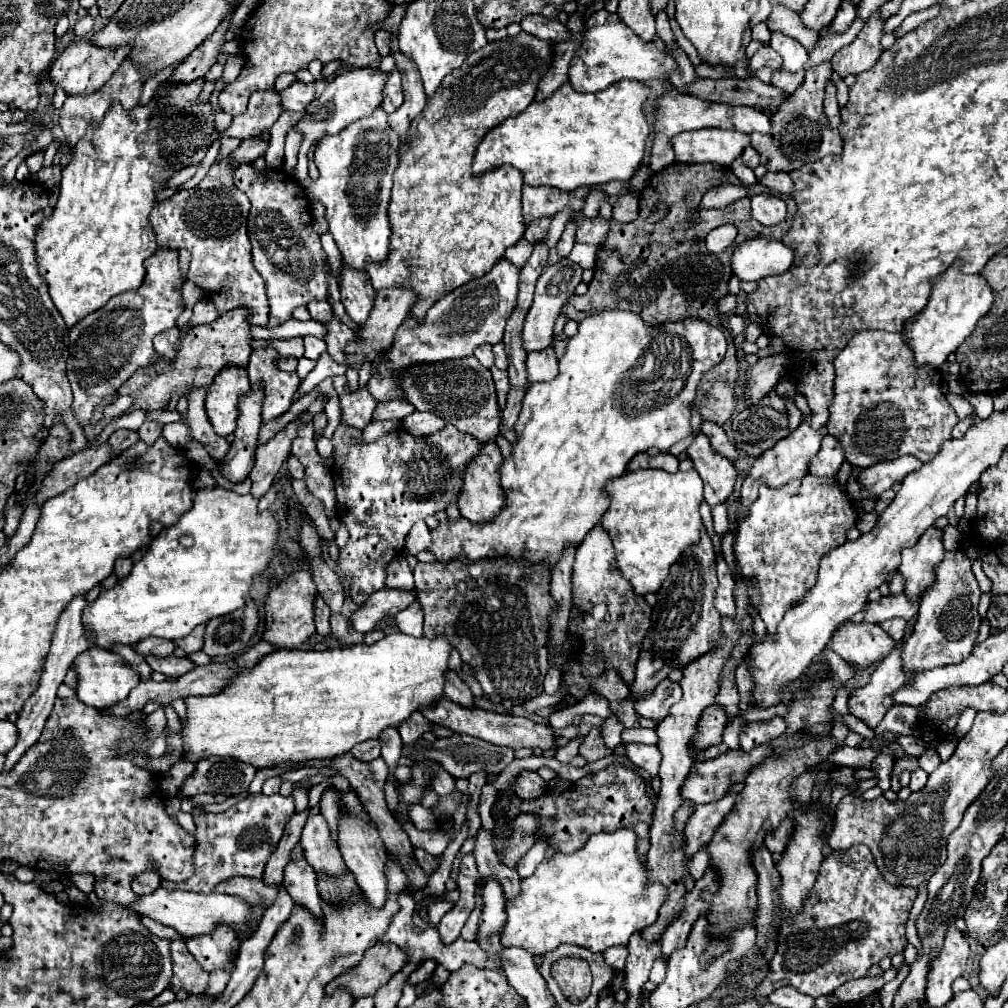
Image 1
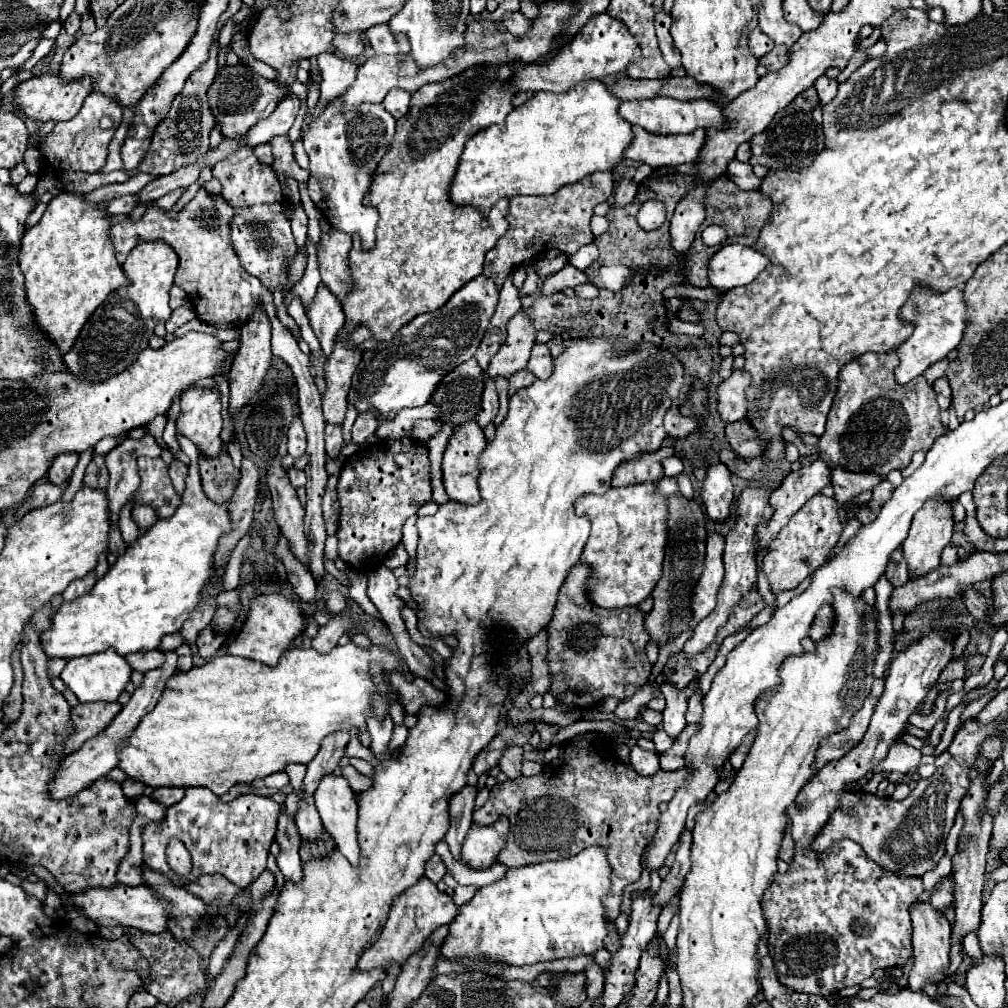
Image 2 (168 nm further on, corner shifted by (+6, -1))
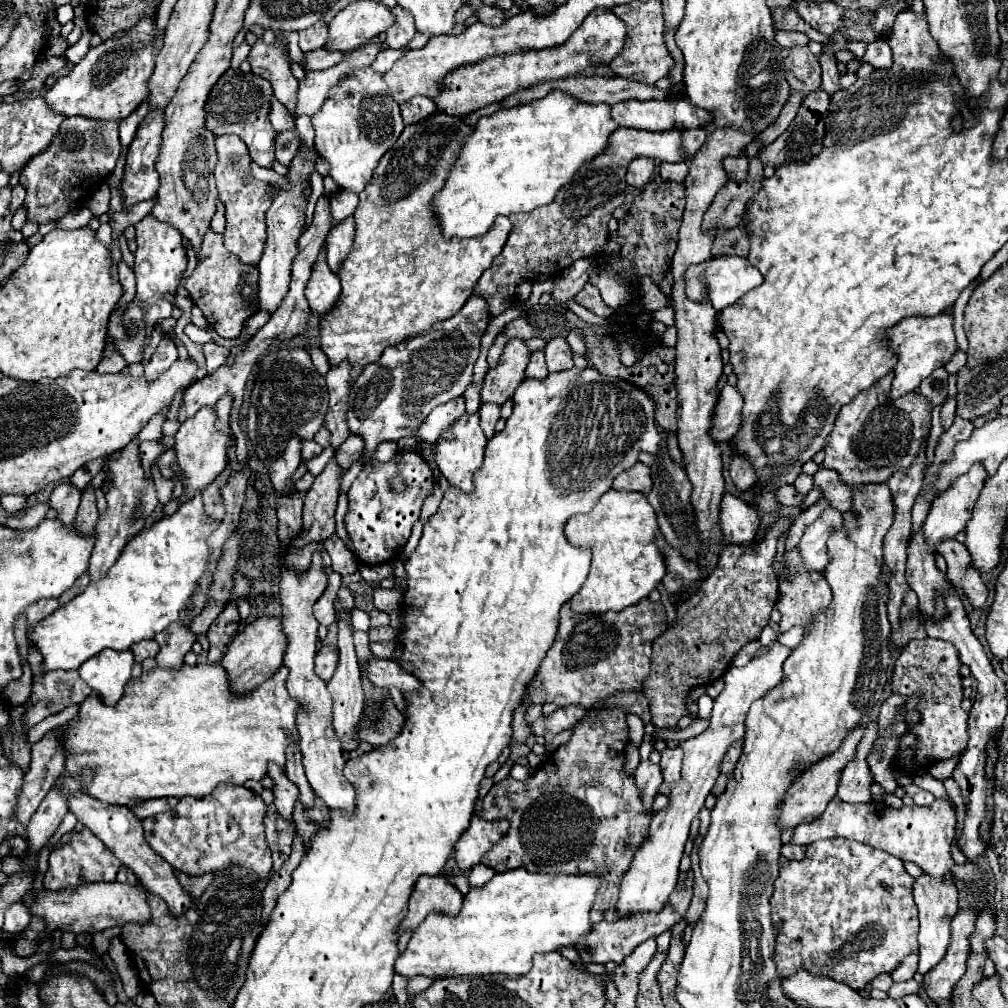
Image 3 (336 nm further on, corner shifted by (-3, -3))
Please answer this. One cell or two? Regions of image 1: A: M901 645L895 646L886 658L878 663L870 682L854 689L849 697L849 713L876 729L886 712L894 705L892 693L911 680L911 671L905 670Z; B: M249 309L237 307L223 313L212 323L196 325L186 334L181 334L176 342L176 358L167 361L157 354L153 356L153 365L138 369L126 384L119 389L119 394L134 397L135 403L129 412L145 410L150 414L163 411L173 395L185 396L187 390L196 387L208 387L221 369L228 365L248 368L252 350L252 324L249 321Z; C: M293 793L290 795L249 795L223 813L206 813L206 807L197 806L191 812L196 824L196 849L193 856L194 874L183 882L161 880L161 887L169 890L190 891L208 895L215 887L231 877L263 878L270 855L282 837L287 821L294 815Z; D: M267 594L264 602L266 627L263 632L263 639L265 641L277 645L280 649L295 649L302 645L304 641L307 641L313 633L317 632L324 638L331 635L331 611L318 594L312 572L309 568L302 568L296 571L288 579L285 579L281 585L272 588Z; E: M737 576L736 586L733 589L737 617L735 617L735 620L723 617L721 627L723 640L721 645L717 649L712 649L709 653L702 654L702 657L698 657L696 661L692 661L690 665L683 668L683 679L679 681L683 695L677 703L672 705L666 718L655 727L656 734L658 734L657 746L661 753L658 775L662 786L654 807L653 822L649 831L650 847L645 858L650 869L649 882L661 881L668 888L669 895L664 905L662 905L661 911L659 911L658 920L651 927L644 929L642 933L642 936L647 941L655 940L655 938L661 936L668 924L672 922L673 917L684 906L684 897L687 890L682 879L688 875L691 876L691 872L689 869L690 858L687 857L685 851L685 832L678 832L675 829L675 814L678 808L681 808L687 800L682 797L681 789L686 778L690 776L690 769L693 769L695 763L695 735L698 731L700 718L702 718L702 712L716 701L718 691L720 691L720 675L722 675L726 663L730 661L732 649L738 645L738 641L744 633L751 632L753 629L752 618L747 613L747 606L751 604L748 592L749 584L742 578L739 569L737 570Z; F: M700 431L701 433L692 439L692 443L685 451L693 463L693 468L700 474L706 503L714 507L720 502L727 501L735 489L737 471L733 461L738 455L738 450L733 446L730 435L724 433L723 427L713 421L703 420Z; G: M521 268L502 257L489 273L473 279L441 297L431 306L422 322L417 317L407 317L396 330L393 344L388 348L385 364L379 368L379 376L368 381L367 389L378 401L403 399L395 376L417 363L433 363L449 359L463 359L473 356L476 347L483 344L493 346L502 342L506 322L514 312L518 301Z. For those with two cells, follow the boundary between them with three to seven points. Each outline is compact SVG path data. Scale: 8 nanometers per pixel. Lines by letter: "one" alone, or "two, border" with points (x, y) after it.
A: one
B: one
C: one
D: two, border (318, 594), (315, 598), (313, 610), (316, 631)
E: one
F: two, border (701, 433), (707, 438), (712, 447), (732, 462)
G: one

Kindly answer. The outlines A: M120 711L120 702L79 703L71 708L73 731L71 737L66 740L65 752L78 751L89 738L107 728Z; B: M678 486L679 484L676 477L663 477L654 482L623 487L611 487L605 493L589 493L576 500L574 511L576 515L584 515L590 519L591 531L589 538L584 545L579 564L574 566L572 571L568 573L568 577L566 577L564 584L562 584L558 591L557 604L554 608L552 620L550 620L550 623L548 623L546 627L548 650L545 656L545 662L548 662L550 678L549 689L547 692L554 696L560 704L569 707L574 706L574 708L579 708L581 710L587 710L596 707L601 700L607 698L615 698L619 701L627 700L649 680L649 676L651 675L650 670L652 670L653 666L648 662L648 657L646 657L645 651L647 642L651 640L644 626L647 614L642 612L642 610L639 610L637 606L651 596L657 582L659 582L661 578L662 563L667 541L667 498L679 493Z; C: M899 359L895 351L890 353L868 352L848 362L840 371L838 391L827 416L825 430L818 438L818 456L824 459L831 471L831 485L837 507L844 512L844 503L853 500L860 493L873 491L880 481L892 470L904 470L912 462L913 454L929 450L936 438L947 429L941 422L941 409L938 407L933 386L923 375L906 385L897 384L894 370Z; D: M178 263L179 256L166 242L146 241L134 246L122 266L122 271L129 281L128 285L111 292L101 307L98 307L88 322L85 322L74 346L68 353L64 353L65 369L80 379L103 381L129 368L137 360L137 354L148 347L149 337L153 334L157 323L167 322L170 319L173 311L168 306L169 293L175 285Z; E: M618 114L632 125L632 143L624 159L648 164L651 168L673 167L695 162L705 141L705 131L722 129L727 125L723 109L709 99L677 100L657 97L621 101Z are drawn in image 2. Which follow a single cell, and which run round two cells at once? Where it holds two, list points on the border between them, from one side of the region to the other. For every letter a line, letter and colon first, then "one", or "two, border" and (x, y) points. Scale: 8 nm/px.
A: one
B: two, border (579, 563), (591, 571), (584, 588), (595, 605), (605, 608), (636, 607)
C: two, border (830, 470), (833, 467), (839, 466), (850, 471), (875, 473), (883, 478)
D: one
E: two, border (632, 125), (640, 125), (649, 132), (659, 134), (689, 133), (696, 128), (704, 131)

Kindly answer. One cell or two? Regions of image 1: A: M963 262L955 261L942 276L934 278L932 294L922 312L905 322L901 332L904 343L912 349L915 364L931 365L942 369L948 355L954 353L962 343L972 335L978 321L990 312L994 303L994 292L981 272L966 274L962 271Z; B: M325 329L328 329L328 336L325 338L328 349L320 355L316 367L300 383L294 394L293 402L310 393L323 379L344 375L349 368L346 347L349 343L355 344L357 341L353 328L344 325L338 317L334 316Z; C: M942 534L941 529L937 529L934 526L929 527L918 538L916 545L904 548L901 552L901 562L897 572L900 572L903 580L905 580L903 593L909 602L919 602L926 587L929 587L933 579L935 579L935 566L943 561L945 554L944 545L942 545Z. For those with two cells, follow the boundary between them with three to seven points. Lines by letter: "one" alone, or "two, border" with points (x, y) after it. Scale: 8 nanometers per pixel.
A: one
B: two, border (327, 351), (337, 362), (346, 368)
C: one

